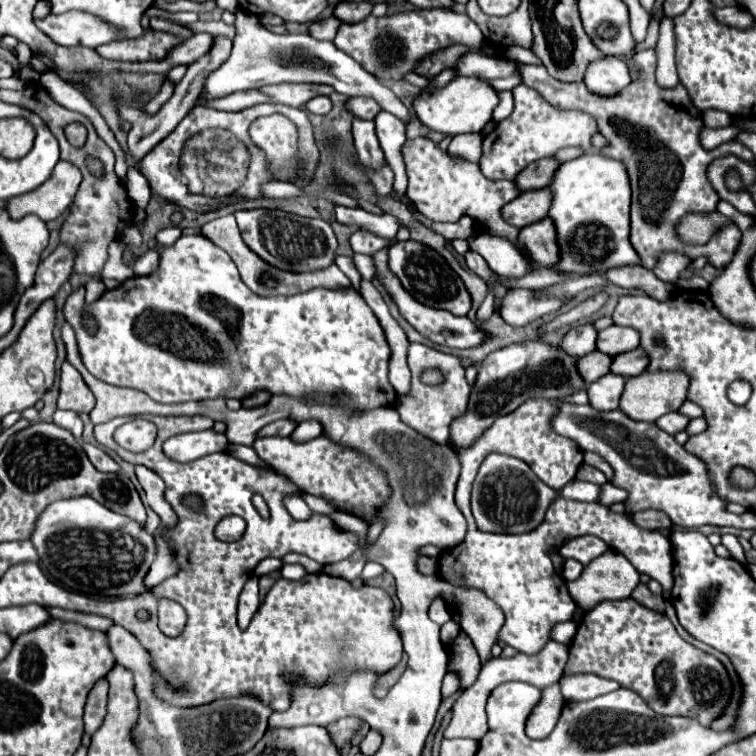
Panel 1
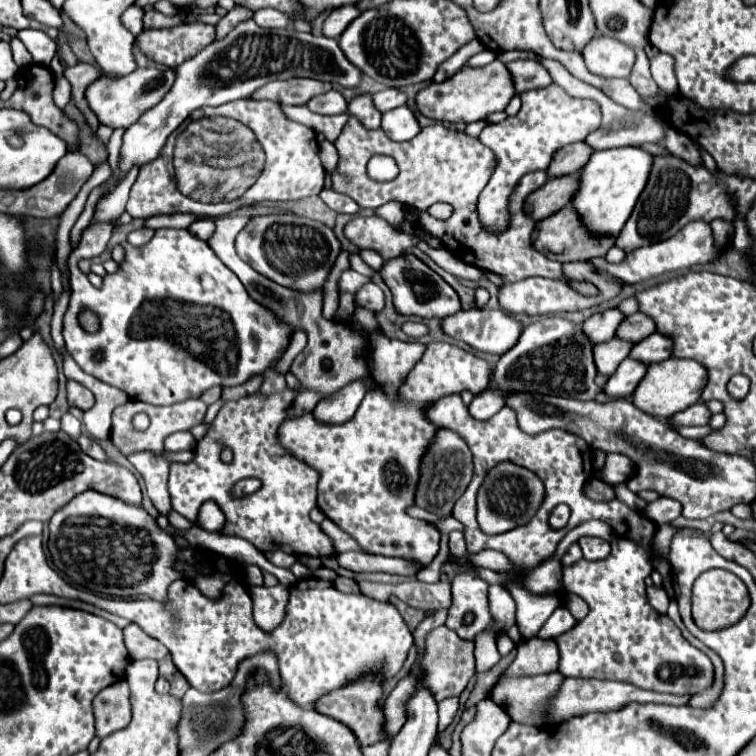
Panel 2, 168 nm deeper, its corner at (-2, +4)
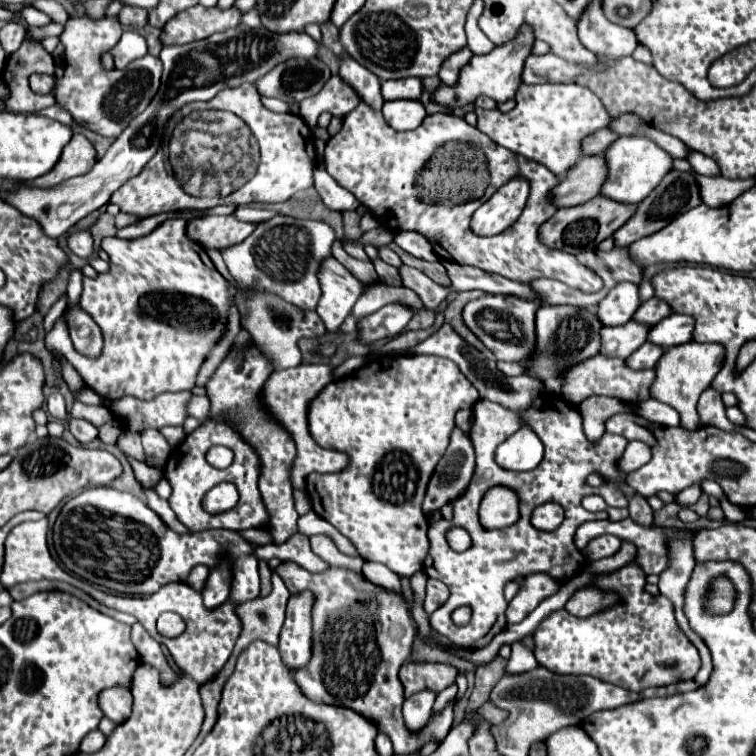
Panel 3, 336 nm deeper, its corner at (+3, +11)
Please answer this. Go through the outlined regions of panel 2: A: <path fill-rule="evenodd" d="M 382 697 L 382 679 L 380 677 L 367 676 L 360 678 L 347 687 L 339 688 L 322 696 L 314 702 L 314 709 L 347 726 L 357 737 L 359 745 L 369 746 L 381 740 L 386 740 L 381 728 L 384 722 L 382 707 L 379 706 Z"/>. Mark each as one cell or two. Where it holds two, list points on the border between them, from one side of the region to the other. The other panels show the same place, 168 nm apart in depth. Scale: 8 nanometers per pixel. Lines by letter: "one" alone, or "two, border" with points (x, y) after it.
A: one

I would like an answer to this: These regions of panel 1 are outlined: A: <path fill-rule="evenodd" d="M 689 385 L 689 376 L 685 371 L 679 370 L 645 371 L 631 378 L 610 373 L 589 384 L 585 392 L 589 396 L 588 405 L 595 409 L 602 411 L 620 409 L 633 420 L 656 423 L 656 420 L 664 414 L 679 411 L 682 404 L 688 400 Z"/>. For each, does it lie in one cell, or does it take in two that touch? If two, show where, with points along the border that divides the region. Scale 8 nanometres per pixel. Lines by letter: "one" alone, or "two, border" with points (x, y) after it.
A: two, border (626, 378), (625, 386), (619, 398), (619, 408)

